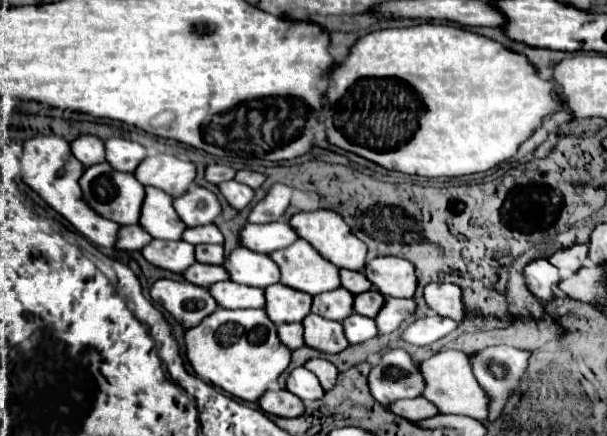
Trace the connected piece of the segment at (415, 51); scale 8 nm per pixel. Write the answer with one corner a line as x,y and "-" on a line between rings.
425,22
425,24
417,24
417,26
409,26
409,28
387,28
387,30
371,32
355,42
355,46
351,48
345,62
341,62
339,66
333,68
333,82
335,82
335,86
327,90
327,110
323,112
323,122
329,132
329,136
327,136
329,142
343,150
355,152
371,162
377,162
383,168
399,170
405,174
419,174
419,176
427,176
427,178
465,176
465,174
491,170
499,162
505,162
511,156
515,156
519,146
541,126
541,122
545,118
549,118
551,114
555,114
563,106
559,102
561,98
555,94
555,84
551,80
539,78
533,62
525,54
511,52
509,48
505,48
503,44
499,44
487,36
481,36
481,34
475,34
475,32
469,32
465,28
451,26
451,24

